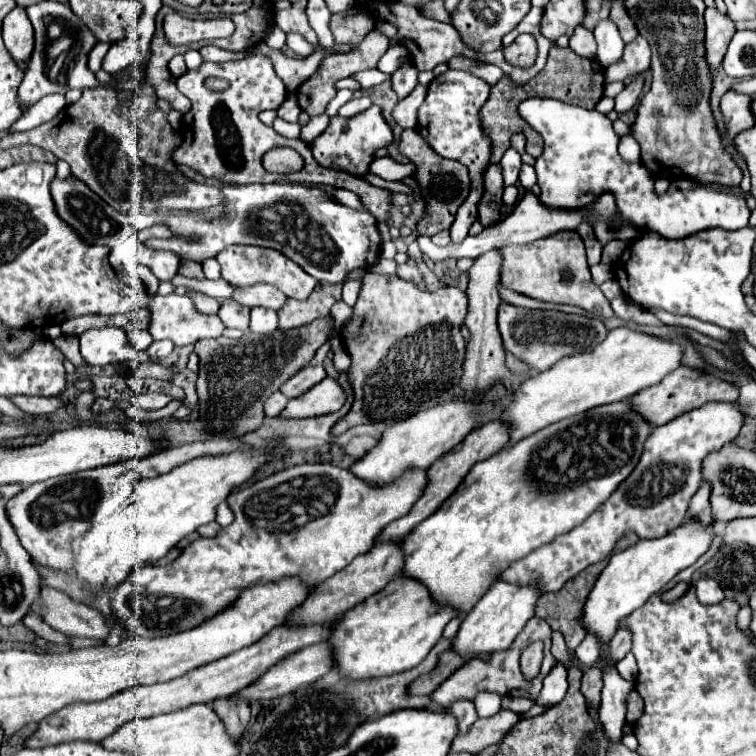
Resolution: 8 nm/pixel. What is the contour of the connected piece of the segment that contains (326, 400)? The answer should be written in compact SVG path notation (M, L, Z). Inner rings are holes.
M331 377L317 383L311 391L303 393L297 399L291 399L285 411L279 413L279 419L305 419L305 417L321 417L327 413L335 413L345 403L345 393L339 383Z

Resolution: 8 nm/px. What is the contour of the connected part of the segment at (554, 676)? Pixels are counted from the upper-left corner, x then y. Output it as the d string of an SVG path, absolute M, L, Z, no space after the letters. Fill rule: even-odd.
M557 661L553 671L543 681L543 691L541 691L539 699L537 699L537 703L553 707L563 699L565 691L567 691L567 669L565 669L565 665L561 661Z

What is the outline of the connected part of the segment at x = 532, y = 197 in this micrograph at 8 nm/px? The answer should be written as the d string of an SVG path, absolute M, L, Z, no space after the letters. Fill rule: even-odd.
M527 189L523 193L523 197L519 199L519 203L517 203L517 207L513 209L511 215L507 215L495 227L483 229L479 235L467 235L461 243L449 243L445 247L435 245L429 237L417 237L417 243L419 243L421 253L427 259L433 259L433 261L447 261L447 259L461 259L461 257L475 259L481 253L485 253L489 249L495 249L495 247L501 249L507 243L533 243L535 239L541 239L541 237L547 237L547 235L555 235L559 231L577 229L579 223L583 223L583 221L587 221L587 219L585 219L585 215L581 211L555 211L555 207L543 207L543 203L539 203L539 197L531 189Z

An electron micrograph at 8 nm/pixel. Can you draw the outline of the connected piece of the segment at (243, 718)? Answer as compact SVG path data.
M215 699L209 705L219 715L219 719L225 723L229 737L237 741L249 723L249 715L251 715L249 703L247 701L233 703L233 699Z

